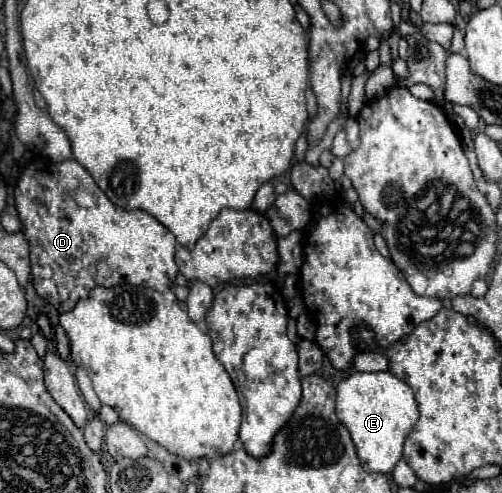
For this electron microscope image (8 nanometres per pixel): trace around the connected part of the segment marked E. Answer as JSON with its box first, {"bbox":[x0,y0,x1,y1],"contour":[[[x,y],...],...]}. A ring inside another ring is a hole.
{"bbox":[336,371,420,475],"contour":[[[354,371],[350,377],[340,381],[336,389],[338,389],[336,415],[350,431],[362,467],[366,471],[390,475],[396,463],[402,459],[404,439],[408,437],[408,433],[412,431],[420,417],[412,389],[390,371],[378,373]]]}

